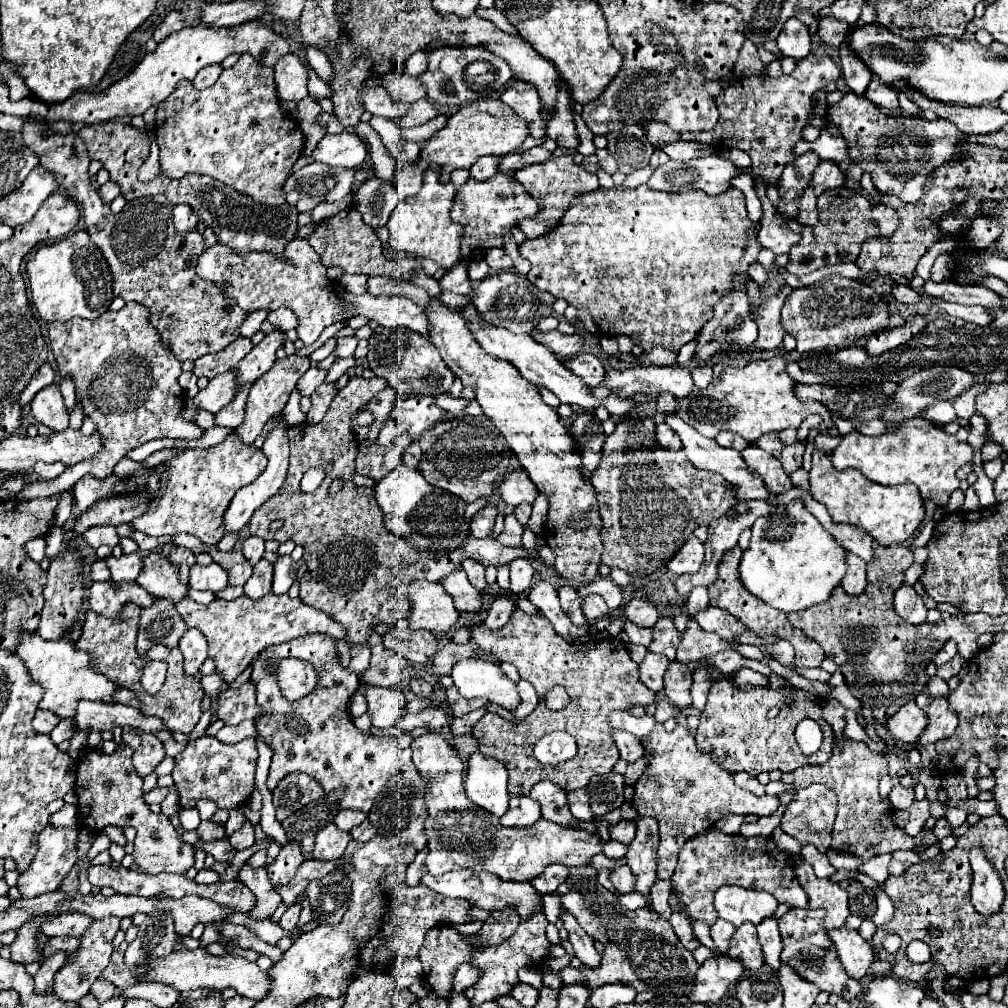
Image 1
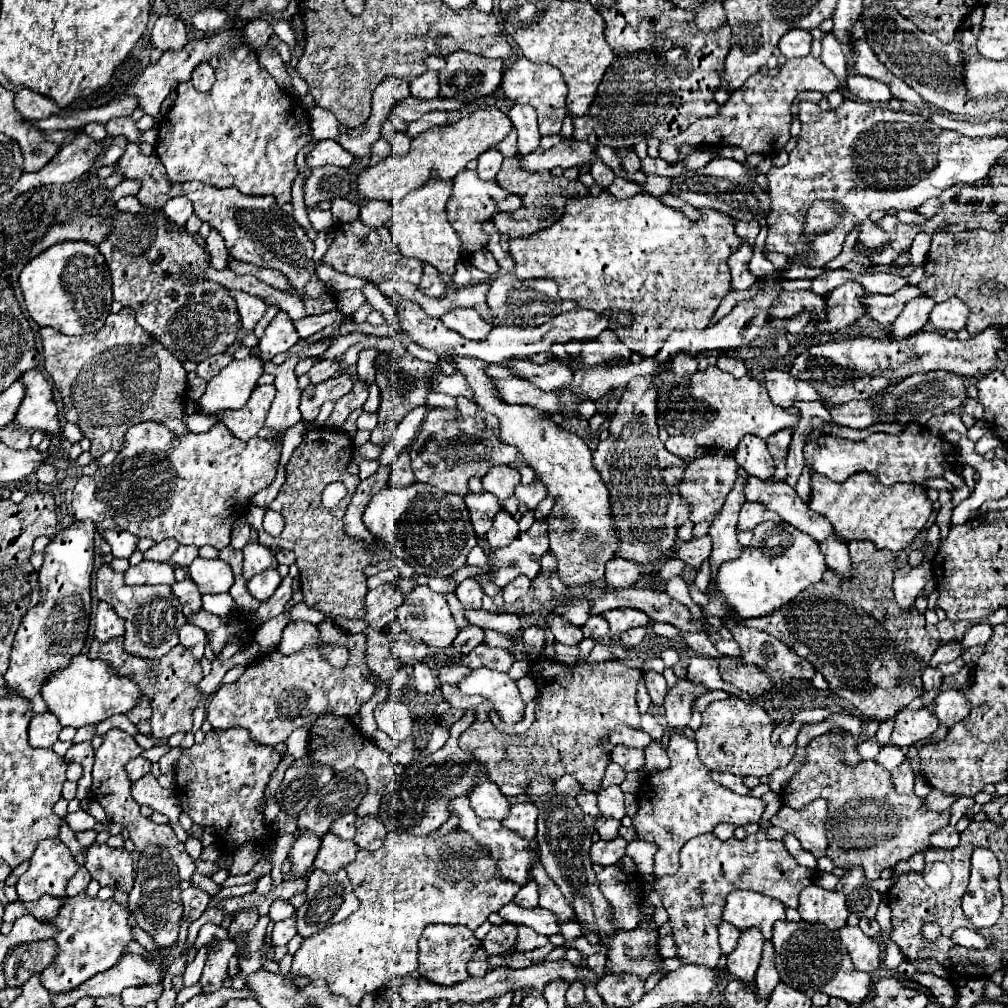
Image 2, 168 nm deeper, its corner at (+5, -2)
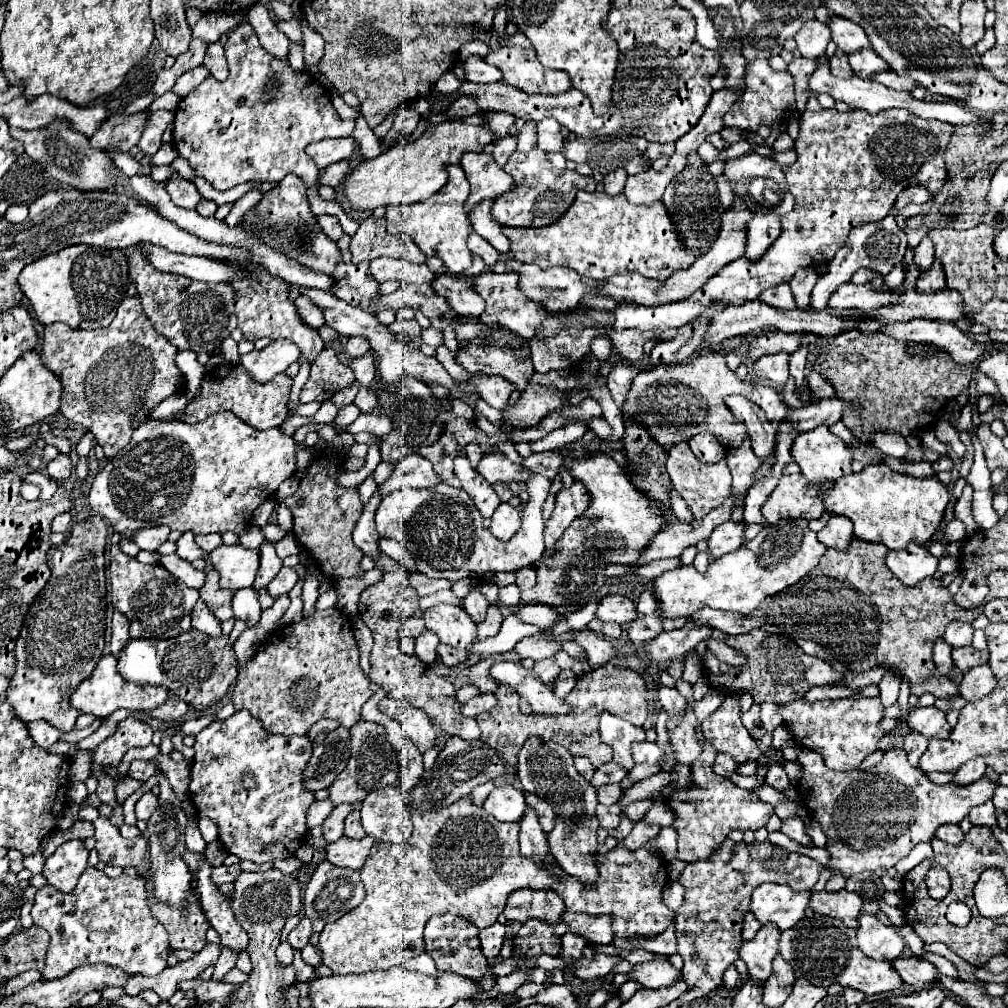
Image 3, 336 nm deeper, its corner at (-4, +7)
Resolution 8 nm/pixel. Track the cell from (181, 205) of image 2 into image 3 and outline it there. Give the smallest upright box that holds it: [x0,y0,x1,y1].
[165,179,201,209]

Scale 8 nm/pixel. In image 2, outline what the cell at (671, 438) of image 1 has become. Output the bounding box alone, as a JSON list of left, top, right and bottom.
[664,436,696,460]

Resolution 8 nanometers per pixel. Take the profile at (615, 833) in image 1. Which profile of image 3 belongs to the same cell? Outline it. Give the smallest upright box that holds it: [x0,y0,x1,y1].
[595,805,619,829]

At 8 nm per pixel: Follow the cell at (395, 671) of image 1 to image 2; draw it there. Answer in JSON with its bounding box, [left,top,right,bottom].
[210,620,378,744]

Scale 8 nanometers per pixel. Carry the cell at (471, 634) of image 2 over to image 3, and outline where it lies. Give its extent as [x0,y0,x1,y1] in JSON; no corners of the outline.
[436,643,467,667]

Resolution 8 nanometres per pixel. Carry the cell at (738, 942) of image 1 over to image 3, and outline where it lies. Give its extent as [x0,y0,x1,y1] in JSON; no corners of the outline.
[739,925,779,983]

